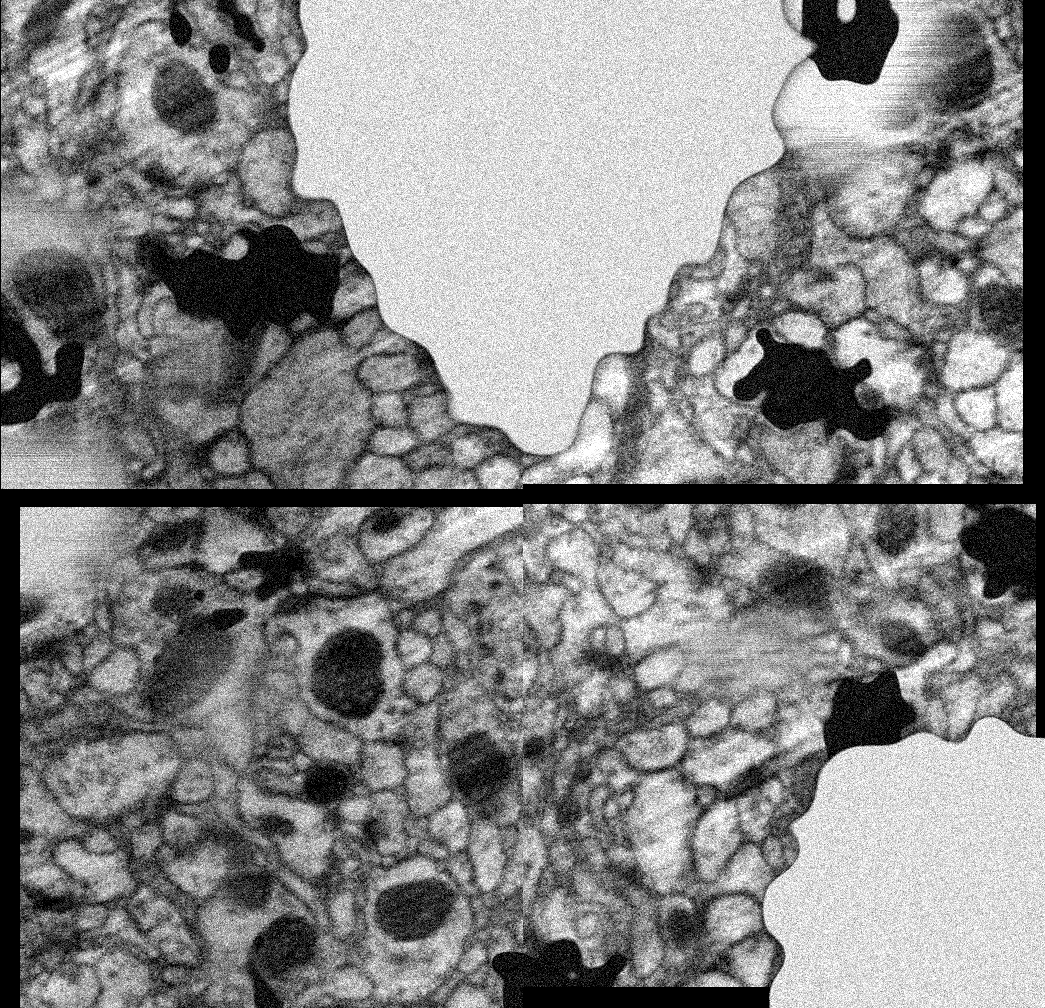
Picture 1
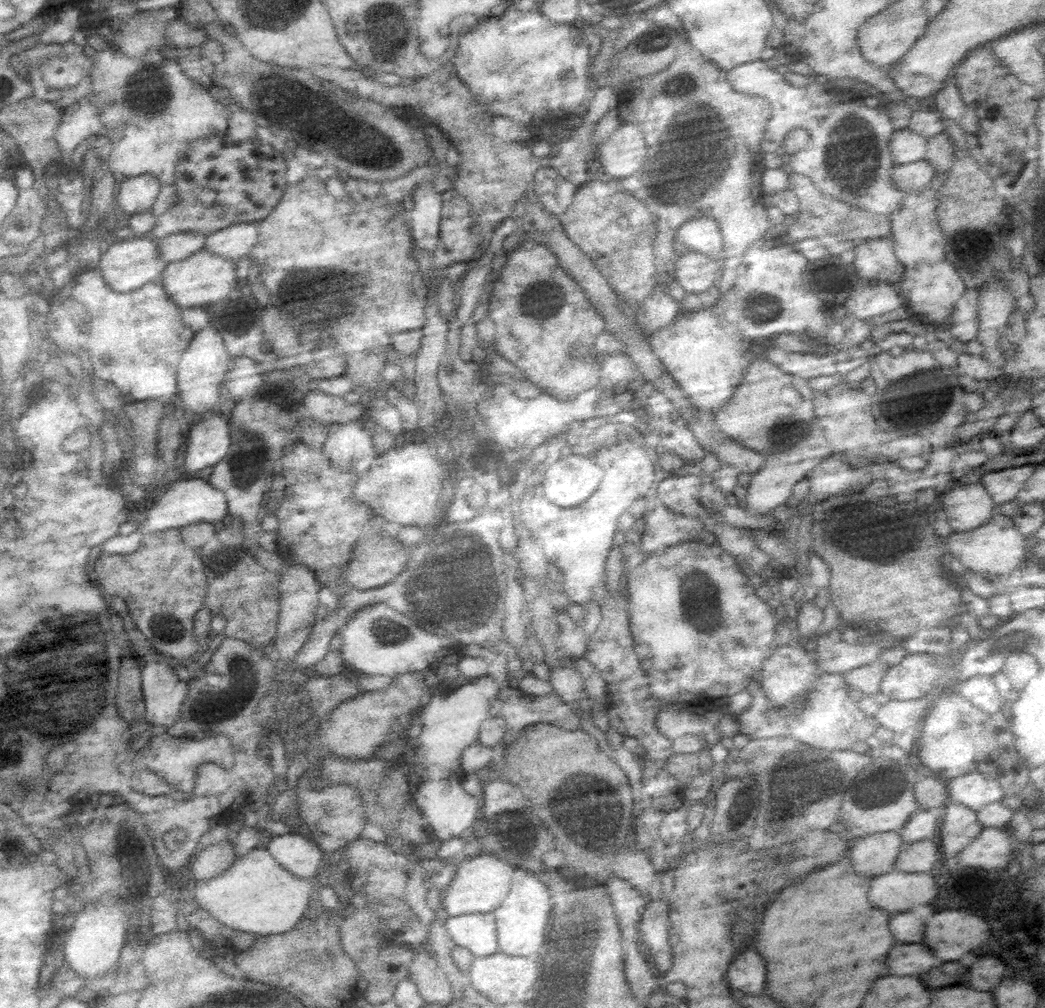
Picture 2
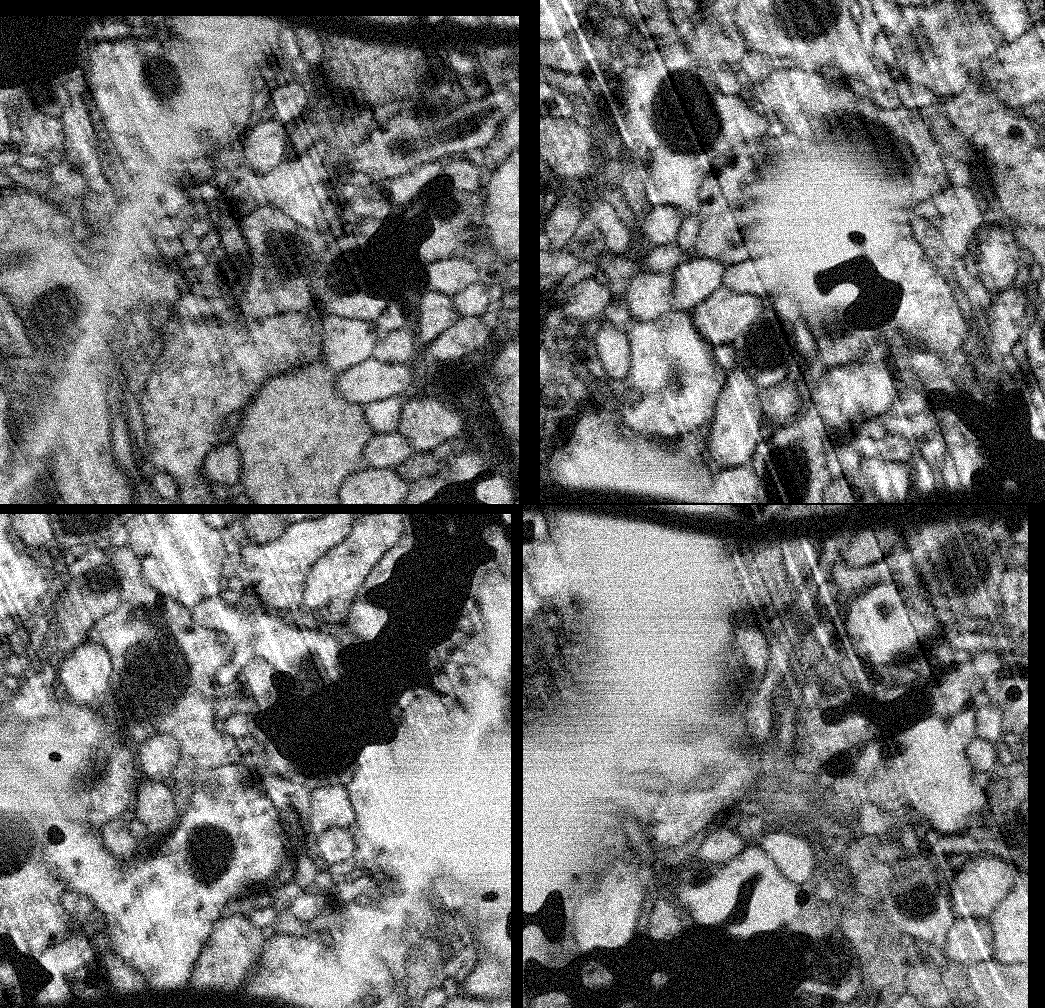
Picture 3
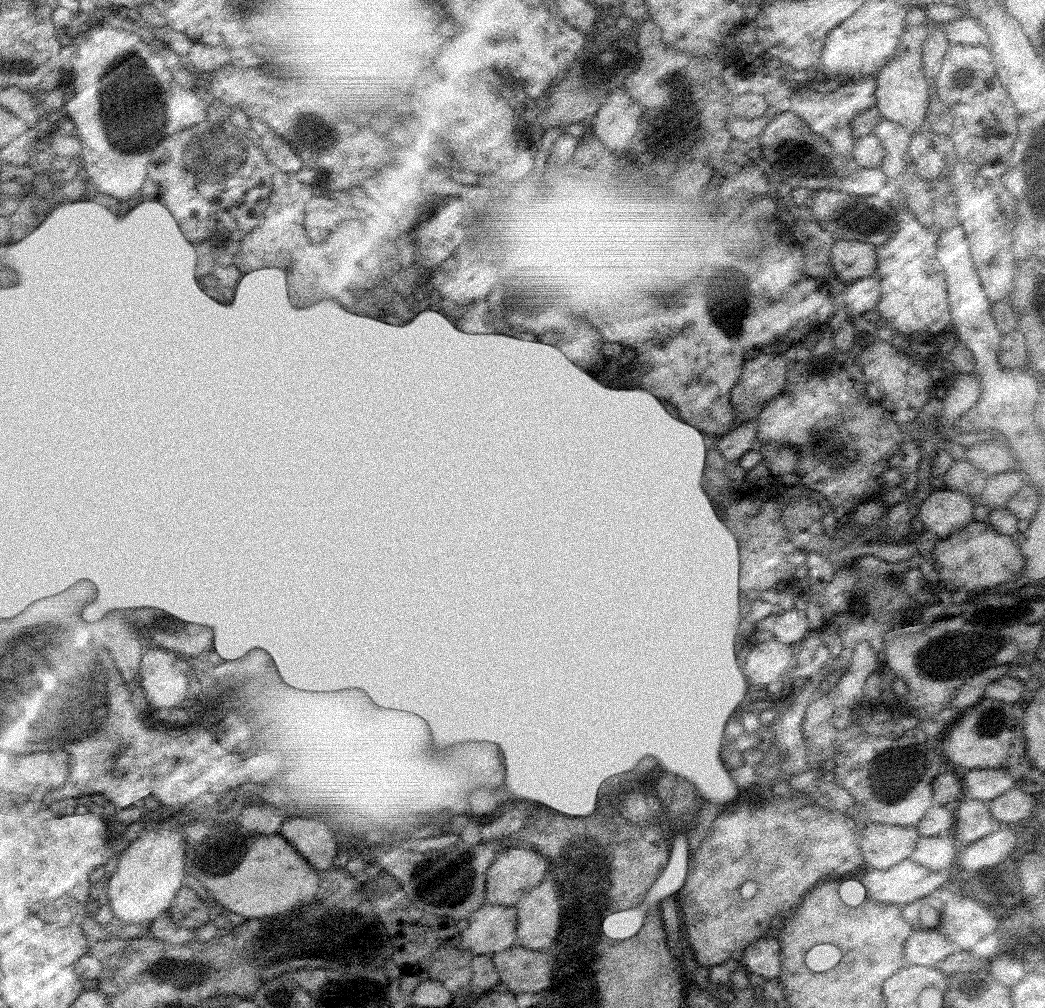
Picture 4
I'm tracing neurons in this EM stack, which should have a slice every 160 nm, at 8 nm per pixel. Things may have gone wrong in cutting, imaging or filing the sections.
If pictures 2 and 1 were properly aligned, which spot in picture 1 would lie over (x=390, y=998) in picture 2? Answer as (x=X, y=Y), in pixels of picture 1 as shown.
(x=890, y=473)

